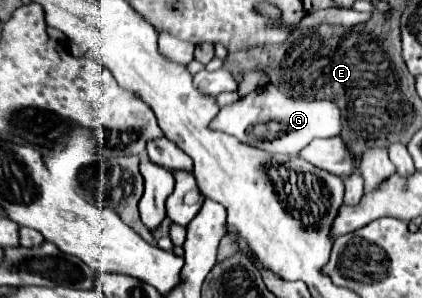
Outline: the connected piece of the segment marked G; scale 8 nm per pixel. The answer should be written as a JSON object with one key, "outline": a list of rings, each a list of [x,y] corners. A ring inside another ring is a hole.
{"outline":[[[263,86],[255,92],[249,92],[247,96],[235,100],[233,104],[219,110],[217,120],[213,120],[209,126],[215,130],[221,130],[225,134],[235,136],[239,142],[245,142],[249,146],[257,146],[265,152],[283,152],[283,154],[297,154],[305,144],[309,144],[313,138],[331,138],[337,136],[343,128],[341,112],[335,102],[331,100],[305,100],[305,98],[291,98],[283,90],[275,86]],[[277,122],[277,128],[271,136],[263,136],[263,132],[251,132],[253,126]]]}

